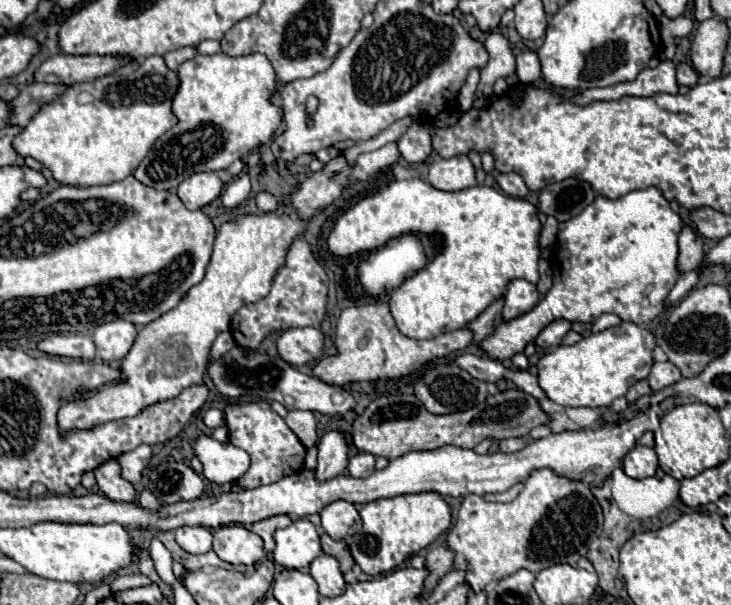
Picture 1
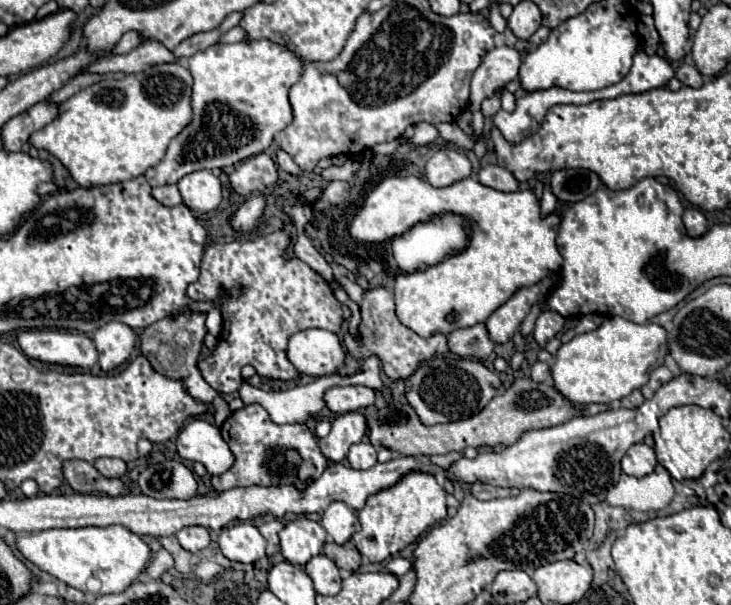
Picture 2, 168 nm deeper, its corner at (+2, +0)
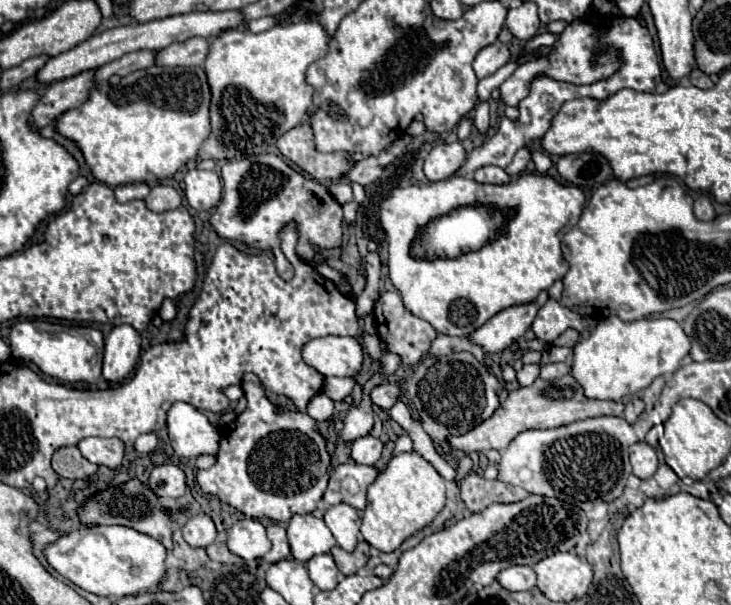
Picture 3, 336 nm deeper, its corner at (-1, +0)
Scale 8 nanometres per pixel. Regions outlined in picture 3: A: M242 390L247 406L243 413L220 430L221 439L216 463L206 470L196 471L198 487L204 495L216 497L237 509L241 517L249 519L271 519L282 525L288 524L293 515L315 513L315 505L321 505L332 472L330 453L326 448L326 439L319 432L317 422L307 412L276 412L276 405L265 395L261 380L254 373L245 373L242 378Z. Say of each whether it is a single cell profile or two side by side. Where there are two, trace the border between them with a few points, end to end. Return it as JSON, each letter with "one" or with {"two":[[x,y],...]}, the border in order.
{"A":"one"}

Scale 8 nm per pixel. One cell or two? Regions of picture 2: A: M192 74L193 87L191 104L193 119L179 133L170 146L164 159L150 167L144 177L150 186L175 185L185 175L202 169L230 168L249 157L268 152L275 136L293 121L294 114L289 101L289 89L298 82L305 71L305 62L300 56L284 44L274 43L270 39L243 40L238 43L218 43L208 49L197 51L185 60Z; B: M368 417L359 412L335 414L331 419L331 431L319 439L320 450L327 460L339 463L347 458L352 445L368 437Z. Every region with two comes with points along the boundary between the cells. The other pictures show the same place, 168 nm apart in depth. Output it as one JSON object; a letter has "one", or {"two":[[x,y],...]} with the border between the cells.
{"A":"one","B":"one"}

